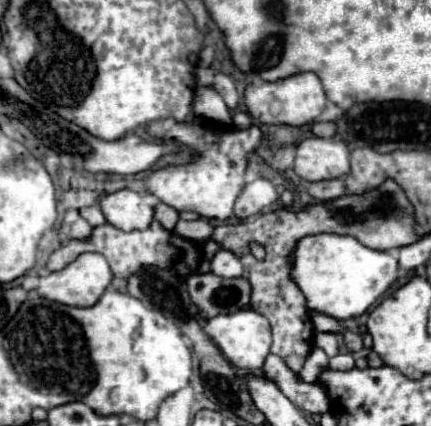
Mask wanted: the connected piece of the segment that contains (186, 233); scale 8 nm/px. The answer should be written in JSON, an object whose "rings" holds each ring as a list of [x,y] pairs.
{"rings":[[[202,218],[202,220],[194,220],[194,222],[180,220],[180,222],[176,224],[174,232],[176,232],[178,236],[182,236],[182,238],[188,238],[188,240],[200,244],[200,242],[204,242],[204,240],[208,240],[208,238],[212,236],[212,232],[214,232],[214,224],[208,222],[206,218]]]}

